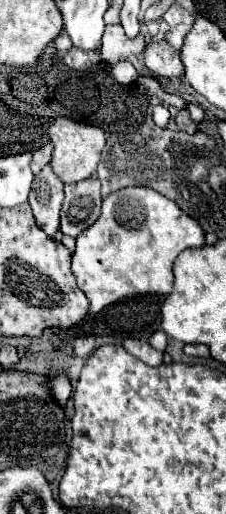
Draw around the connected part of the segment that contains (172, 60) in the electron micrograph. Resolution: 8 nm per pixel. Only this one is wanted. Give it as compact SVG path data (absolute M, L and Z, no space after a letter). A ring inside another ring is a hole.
M151 41L143 49L143 63L159 77L179 77L183 75L183 65L179 51L173 49L167 41Z

